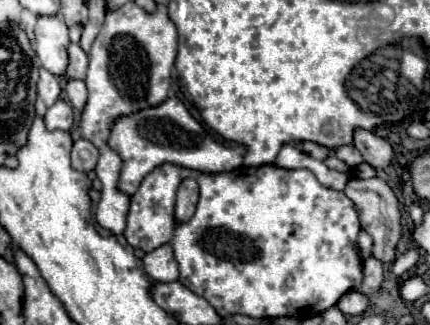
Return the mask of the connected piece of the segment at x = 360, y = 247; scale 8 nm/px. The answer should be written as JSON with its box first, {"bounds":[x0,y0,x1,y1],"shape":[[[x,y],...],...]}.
{"bounds":[357,231,373,259],"shape":[[[361,231],[359,237],[357,237],[357,251],[359,251],[359,257],[361,259],[367,259],[373,251],[373,239],[367,231]]]}

